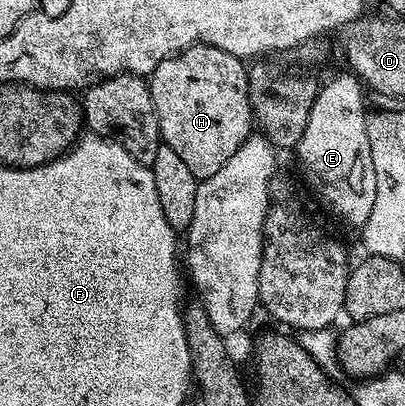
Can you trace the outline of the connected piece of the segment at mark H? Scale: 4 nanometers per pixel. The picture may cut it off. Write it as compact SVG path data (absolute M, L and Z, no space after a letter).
M194 44L183 52L164 58L164 62L160 62L160 66L150 73L148 83L163 145L176 150L177 156L199 181L216 174L216 170L220 170L220 166L224 166L224 162L228 162L228 158L232 158L232 154L236 154L236 150L240 150L243 142L252 135L250 73L243 57L228 54L228 50L220 50L216 46Z

